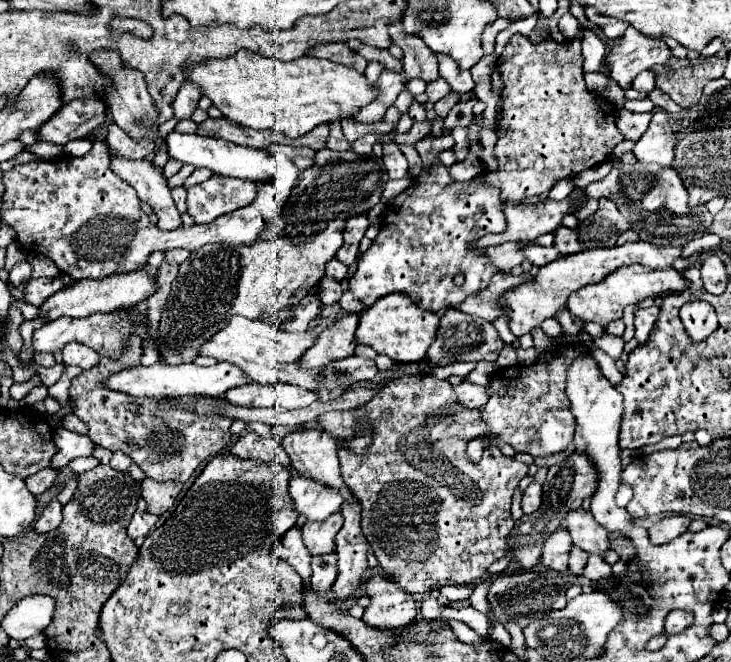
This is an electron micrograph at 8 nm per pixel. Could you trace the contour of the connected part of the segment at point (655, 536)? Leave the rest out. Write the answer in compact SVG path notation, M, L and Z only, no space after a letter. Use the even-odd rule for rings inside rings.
M669 516L669 518L659 520L657 524L653 524L653 526L647 530L651 544L671 542L673 538L681 536L681 534L687 530L689 522L691 522L689 516Z

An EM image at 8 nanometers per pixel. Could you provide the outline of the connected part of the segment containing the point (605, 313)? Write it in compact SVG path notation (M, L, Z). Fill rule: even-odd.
M631 264L625 268L617 268L617 272L611 272L605 280L597 284L589 284L587 288L581 288L573 292L567 300L567 310L575 316L581 318L583 322L597 322L601 326L607 326L613 320L619 320L623 314L623 308L635 302L641 302L645 298L657 298L661 294L669 292L683 292L689 286L687 280L681 278L681 274L675 268L661 268L661 270L649 270L641 268L641 264Z

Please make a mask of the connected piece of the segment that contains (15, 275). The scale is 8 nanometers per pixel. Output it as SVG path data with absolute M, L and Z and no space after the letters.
M25 260L23 262L17 262L11 270L9 270L9 278L13 280L13 284L21 284L21 280L31 278L32 268L30 264L27 264Z

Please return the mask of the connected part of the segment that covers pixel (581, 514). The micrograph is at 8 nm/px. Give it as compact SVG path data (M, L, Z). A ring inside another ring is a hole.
M583 508L573 510L569 512L569 516L565 516L565 524L571 532L573 544L577 548L583 548L587 554L603 556L609 550L609 532L593 520L591 512Z

